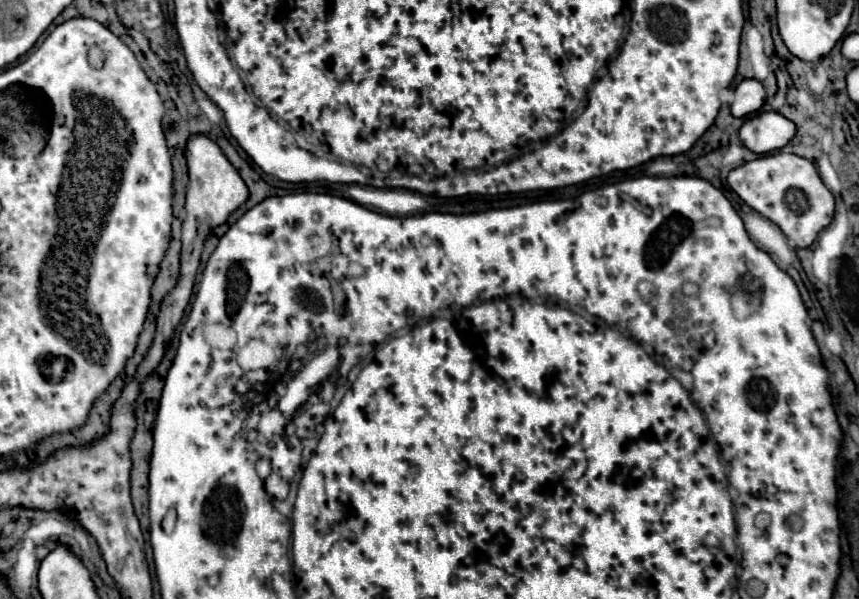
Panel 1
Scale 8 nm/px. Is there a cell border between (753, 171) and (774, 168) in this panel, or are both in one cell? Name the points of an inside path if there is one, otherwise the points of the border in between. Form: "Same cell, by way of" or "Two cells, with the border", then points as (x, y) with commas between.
Same cell, by way of (763, 168)

